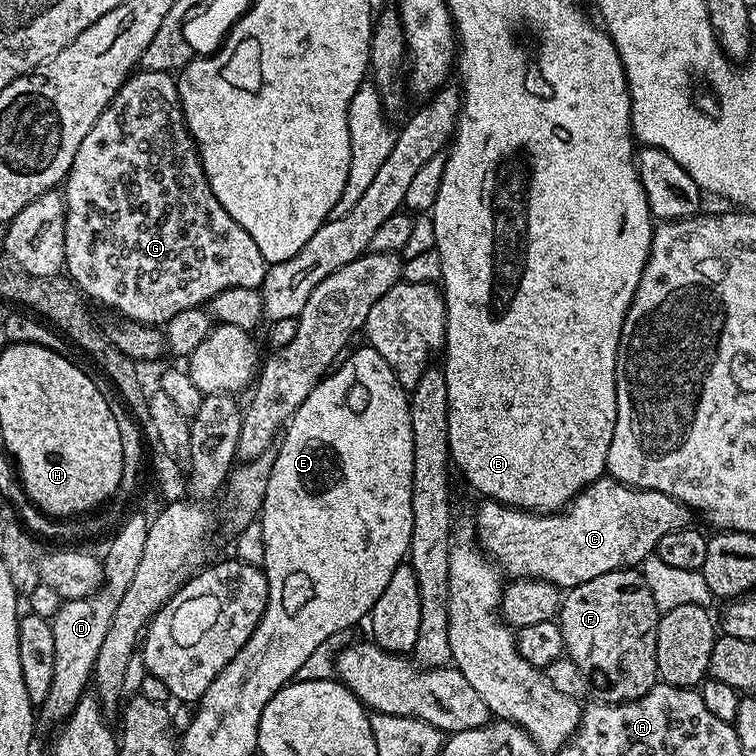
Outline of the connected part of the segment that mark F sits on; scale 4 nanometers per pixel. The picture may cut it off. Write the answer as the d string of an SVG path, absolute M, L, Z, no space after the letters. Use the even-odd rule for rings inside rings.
M636 568L598 574L598 578L590 578L590 582L567 589L558 613L563 651L603 703L637 700L658 683L656 627L661 615L654 606L643 571Z

